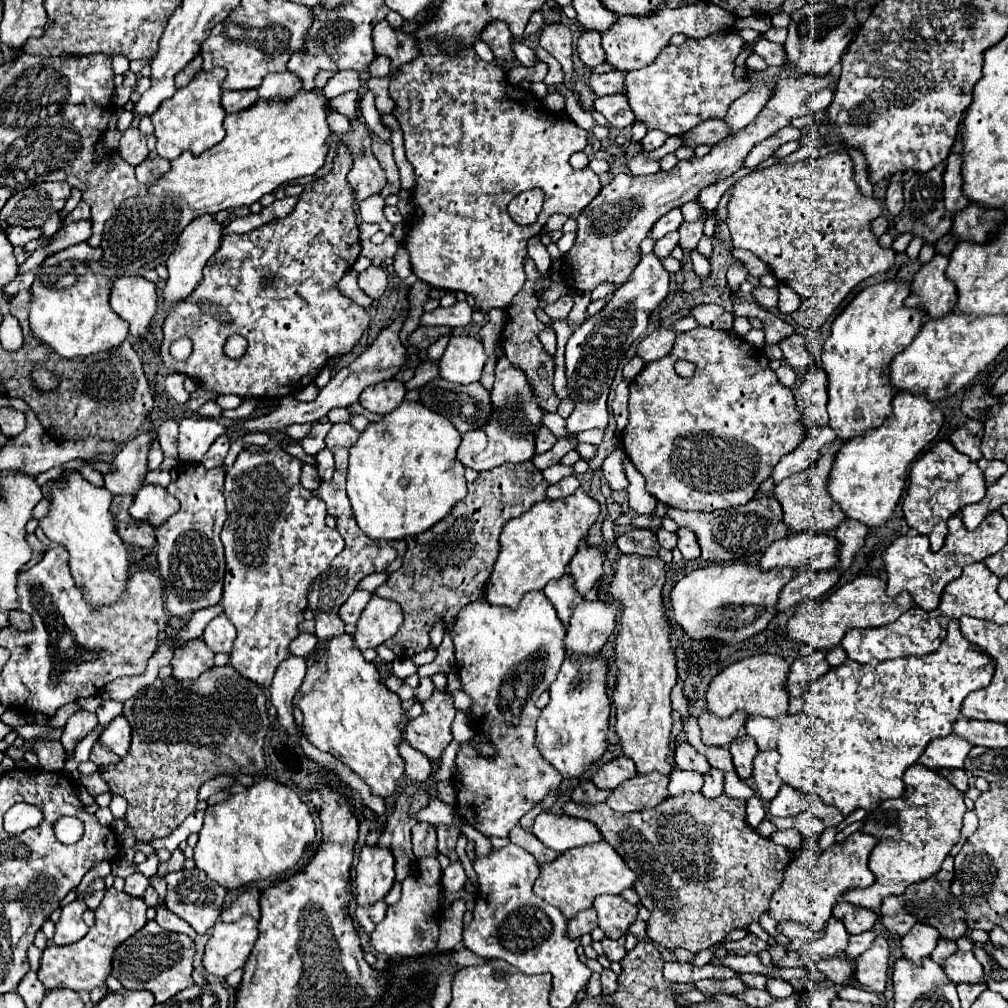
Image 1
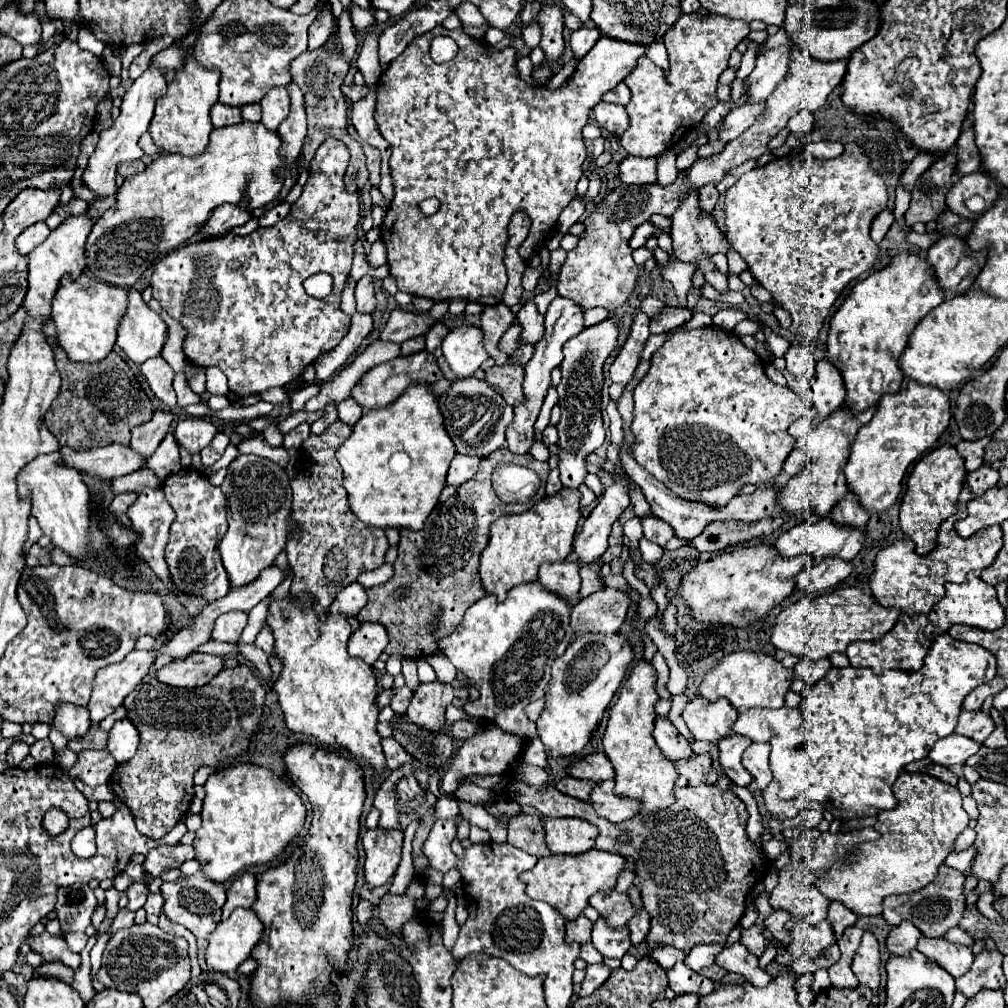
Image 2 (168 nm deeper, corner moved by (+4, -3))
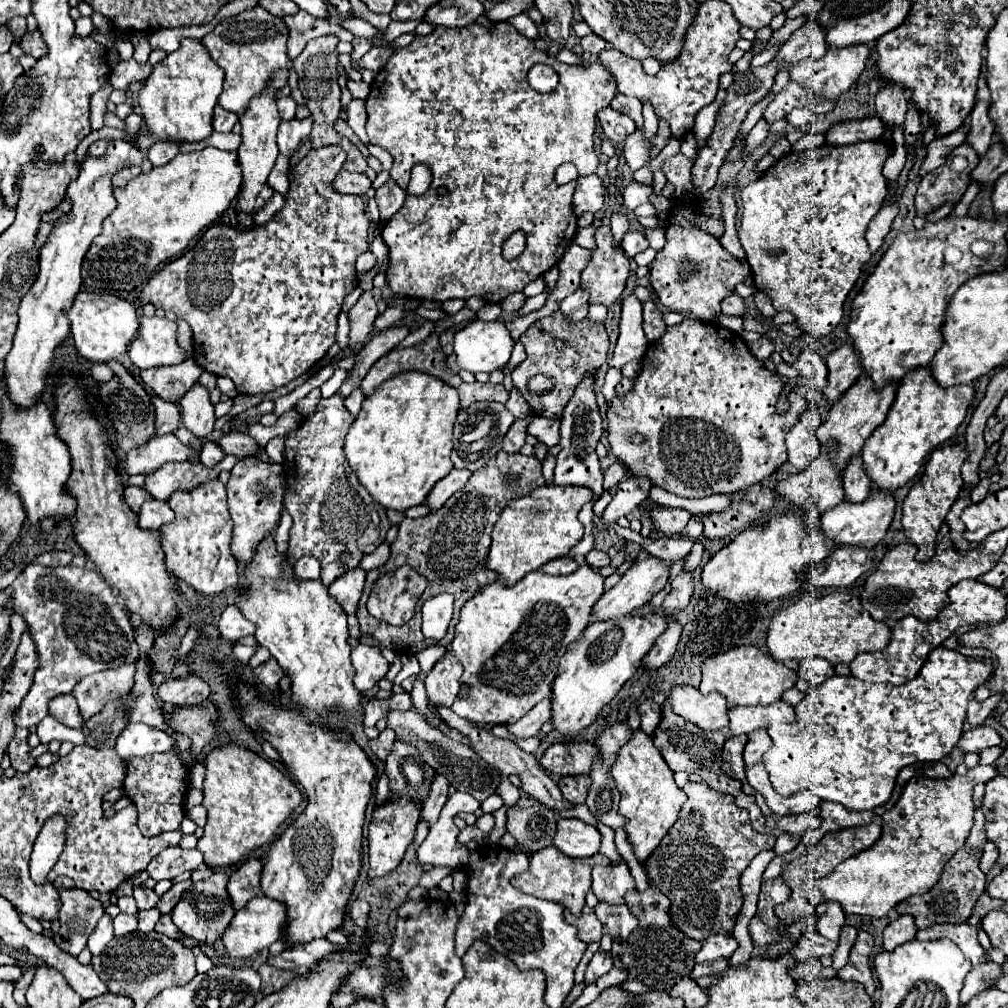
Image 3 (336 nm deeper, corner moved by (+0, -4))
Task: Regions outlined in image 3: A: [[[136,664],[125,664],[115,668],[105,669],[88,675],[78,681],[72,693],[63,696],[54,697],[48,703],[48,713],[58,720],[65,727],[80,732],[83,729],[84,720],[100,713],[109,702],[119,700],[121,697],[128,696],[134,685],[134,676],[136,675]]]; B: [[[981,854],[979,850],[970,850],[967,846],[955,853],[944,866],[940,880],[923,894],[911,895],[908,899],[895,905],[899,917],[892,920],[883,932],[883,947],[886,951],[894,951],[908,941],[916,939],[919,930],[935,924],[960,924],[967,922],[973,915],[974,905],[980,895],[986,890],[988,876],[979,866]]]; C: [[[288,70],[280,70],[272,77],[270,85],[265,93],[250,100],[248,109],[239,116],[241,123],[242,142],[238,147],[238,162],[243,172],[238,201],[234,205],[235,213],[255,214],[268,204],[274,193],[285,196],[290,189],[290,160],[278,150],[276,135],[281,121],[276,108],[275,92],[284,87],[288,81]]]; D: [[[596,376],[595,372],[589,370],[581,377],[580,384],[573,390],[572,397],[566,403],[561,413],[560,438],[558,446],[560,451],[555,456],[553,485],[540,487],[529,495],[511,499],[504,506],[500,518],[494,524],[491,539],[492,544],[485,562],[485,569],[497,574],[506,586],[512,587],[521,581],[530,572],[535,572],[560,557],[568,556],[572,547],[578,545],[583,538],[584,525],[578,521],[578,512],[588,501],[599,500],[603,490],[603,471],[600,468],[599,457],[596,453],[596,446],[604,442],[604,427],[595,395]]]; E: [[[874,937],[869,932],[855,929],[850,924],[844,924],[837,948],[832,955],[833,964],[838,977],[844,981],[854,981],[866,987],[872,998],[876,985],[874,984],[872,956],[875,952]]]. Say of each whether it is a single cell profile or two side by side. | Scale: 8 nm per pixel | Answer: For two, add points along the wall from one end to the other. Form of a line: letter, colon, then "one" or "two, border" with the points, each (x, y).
A: two, border (71, 693), (76, 699), (80, 714), (85, 719)
B: two, border (899, 915), (910, 914), (918, 930)
C: two, border (280, 153), (267, 175), (267, 183), (275, 191)
D: two, border (553, 485), (583, 486), (589, 490), (593, 498)
E: two, border (859, 930), (846, 963), (837, 972)

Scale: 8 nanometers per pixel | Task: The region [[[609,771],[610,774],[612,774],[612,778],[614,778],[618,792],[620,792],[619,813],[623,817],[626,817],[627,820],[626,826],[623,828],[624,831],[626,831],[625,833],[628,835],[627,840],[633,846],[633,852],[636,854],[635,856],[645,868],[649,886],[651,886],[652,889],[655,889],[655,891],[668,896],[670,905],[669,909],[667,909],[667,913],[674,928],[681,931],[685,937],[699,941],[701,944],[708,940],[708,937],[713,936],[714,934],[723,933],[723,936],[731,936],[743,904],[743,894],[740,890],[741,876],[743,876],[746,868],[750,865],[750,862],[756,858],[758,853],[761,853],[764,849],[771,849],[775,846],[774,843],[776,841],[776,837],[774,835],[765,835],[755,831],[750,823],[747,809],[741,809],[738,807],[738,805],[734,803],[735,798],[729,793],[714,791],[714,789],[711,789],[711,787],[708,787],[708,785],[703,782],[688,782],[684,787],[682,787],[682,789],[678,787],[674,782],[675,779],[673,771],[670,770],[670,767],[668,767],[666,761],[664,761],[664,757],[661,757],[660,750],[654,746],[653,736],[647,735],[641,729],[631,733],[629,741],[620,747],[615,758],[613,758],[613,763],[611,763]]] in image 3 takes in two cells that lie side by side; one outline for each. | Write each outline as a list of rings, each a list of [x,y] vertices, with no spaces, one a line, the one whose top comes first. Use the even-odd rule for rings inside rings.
[[[641,729],[631,733],[630,739],[618,750],[609,769],[618,792],[620,792],[619,813],[626,817],[623,828],[633,852],[641,864],[655,851],[665,832],[670,830],[677,818],[677,813],[687,799],[685,790],[674,782],[674,773],[668,767],[660,750],[654,746],[653,736]]]
[[[688,782],[682,787],[685,790],[685,796],[687,796],[684,805],[681,806],[680,811],[677,813],[677,818],[675,822],[670,827],[668,832],[665,832],[664,837],[661,839],[659,845],[656,846],[655,851],[647,857],[645,864],[643,867],[645,868],[645,872],[647,873],[649,886],[655,891],[668,896],[670,900],[669,909],[667,909],[667,913],[669,915],[669,920],[672,921],[672,924],[675,929],[681,931],[685,937],[689,937],[689,939],[693,939],[702,942],[708,940],[708,937],[713,936],[714,934],[723,933],[723,936],[731,936],[734,930],[734,927],[737,922],[737,917],[739,916],[740,910],[743,904],[743,894],[740,890],[740,880],[741,876],[743,876],[744,872],[750,862],[756,858],[758,853],[761,853],[764,849],[771,849],[775,846],[776,837],[774,835],[768,835],[763,833],[758,833],[752,827],[749,819],[749,813],[747,809],[741,809],[736,805],[735,798],[732,797],[729,793],[722,793],[720,791],[714,791],[711,787],[708,787],[703,782],[694,783]]]

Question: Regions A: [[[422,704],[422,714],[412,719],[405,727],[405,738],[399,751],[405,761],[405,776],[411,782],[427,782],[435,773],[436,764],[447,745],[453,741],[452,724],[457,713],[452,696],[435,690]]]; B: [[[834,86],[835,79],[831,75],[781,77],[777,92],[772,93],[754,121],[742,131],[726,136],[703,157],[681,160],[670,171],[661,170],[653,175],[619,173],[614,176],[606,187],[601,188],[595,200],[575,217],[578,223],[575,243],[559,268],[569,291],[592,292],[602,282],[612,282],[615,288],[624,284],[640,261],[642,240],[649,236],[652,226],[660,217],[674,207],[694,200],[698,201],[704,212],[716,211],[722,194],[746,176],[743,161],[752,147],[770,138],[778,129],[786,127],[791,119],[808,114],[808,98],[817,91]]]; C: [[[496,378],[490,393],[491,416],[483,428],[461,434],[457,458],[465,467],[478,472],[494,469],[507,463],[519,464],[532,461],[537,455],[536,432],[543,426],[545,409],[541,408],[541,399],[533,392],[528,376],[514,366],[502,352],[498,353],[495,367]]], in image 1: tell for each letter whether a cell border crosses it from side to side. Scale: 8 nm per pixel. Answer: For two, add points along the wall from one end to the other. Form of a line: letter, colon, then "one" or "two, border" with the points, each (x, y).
A: two, border (403, 739), (419, 750), (435, 765)
B: two, border (742, 168), (729, 176), (708, 184), (697, 195), (697, 199)
C: one

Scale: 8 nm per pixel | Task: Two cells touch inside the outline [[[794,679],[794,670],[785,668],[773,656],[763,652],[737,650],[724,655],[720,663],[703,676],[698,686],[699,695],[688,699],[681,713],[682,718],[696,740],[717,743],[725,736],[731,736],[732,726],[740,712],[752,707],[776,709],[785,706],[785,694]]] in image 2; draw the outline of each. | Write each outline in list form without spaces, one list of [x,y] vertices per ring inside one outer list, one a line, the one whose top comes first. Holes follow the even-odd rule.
[[[740,649],[724,655],[720,663],[703,676],[698,692],[699,696],[706,700],[728,700],[739,713],[752,707],[776,709],[785,706],[785,694],[788,693],[794,679],[794,670],[785,668],[773,656],[763,654],[763,652]]]
[[[697,695],[688,699],[681,714],[696,740],[717,743],[731,736],[739,712],[728,700],[711,701]]]

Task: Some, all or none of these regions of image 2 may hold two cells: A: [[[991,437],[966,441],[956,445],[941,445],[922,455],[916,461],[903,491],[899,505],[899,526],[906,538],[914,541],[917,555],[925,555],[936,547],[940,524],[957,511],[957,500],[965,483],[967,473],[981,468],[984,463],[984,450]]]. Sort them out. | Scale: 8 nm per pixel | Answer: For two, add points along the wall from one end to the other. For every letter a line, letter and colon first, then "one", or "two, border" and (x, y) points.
A: two, border (955, 445), (955, 450), (963, 459), (967, 472)

